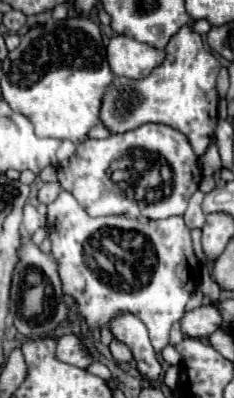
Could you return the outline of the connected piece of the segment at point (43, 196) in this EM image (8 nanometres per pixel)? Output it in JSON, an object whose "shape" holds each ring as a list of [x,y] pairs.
{"shape":[[[50,182],[50,184],[44,184],[40,190],[38,190],[38,200],[42,204],[50,204],[56,200],[56,196],[62,192],[62,186],[58,182]]]}

